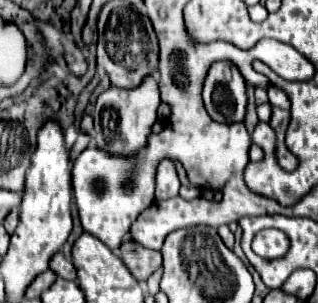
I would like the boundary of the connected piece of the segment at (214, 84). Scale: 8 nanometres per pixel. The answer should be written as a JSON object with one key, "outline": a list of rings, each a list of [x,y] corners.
{"outline":[[[215,61],[203,83],[207,113],[219,123],[243,121],[247,93],[245,79],[231,61]]]}

